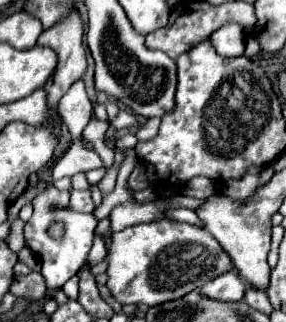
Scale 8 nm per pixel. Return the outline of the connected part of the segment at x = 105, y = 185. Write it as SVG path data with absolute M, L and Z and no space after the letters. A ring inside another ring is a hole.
M106 169L106 175L104 175L104 179L100 181L100 185L98 185L98 189L100 189L100 193L102 193L102 195L108 195L108 193L112 193L116 175L118 175L118 173L112 173L112 169Z

